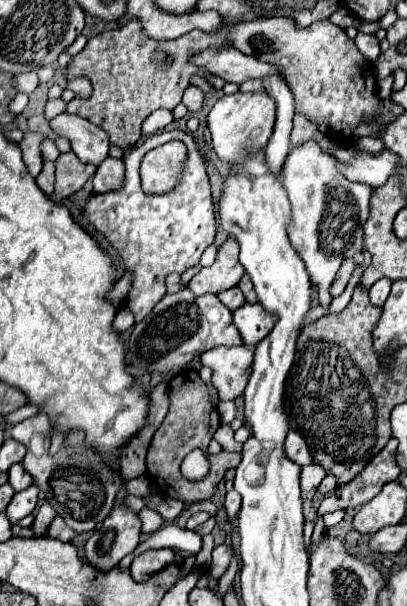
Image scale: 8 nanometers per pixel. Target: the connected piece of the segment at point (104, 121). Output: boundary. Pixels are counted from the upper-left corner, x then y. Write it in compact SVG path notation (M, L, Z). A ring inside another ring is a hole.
M137 20L127 22L123 28L107 30L87 42L87 46L73 56L69 66L65 68L65 80L73 78L89 78L93 84L93 94L89 100L71 100L67 104L69 114L77 114L81 118L87 118L89 122L101 126L113 144L119 148L133 146L141 138L141 124L145 118L155 112L157 108L173 110L181 98L185 88L189 86L189 78L193 74L201 74L209 78L205 70L199 70L189 62L189 58L205 48L211 46L225 46L225 38L221 34L205 34L201 30L193 30L177 40L165 40L155 42L149 38ZM165 50L167 60L165 62L153 62L153 52Z

